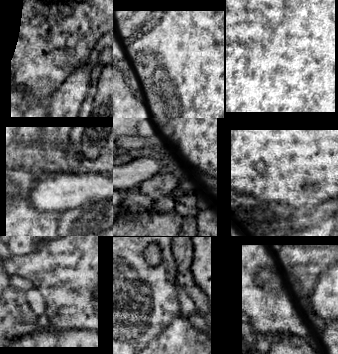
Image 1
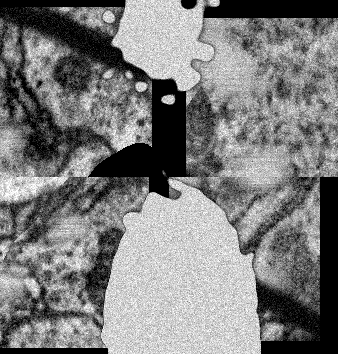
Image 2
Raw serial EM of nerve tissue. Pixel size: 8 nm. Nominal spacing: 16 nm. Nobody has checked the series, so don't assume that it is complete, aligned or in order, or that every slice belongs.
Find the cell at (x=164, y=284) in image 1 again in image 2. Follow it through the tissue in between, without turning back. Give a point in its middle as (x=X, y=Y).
(x=93, y=263)

